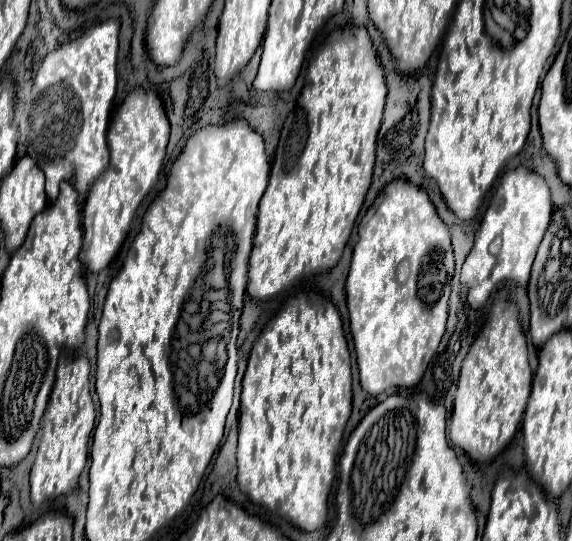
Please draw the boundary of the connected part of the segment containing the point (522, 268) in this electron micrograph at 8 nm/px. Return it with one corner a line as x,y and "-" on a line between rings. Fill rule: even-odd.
518,166
500,178
494,198
480,224
474,248
466,256
460,276
460,282
468,288
468,304
474,310
482,308
488,302
490,294
486,292
492,290
500,280
514,280
518,286
528,286
530,268
550,224
550,216
550,188
540,174

